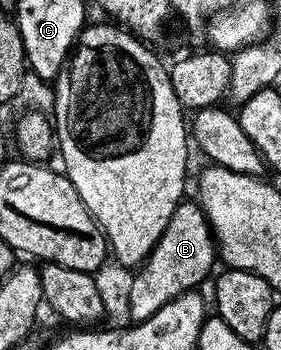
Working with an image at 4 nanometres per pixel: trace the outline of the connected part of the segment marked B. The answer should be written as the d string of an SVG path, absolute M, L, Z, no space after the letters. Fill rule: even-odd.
M183 200L172 212L160 240L134 274L128 308L135 323L153 316L164 304L181 294L193 291L210 274L216 262L216 239L201 206L194 200Z

